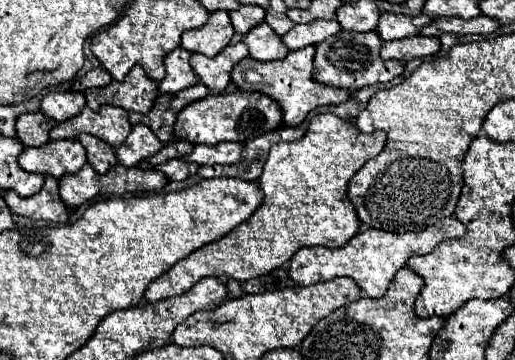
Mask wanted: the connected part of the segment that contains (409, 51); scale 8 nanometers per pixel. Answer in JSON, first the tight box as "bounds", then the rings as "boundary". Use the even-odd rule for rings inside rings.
{"bounds":[382,37,440,61],"boundary":[[[406,37],[400,41],[386,41],[382,45],[382,55],[386,59],[400,59],[400,61],[410,61],[416,57],[426,57],[426,55],[436,55],[440,51],[440,39],[438,37]]]}

